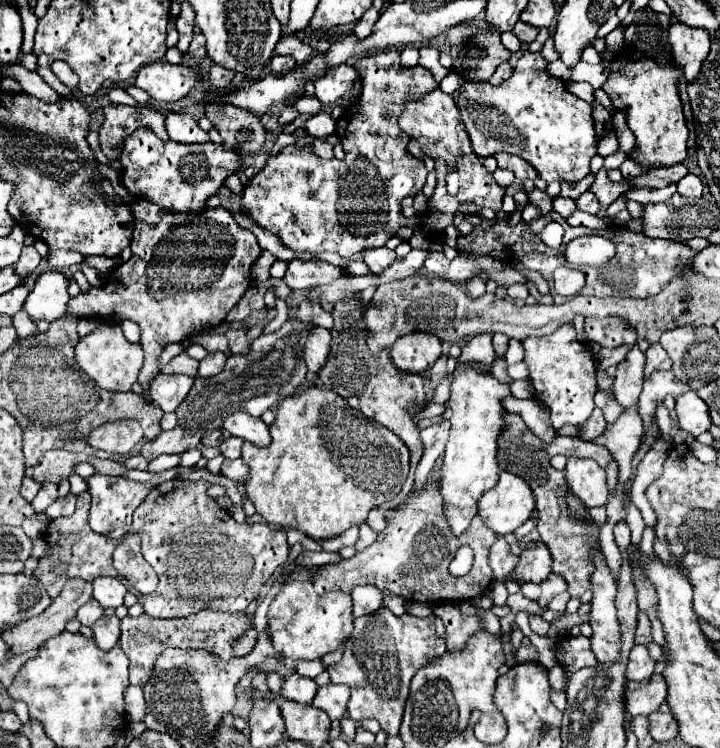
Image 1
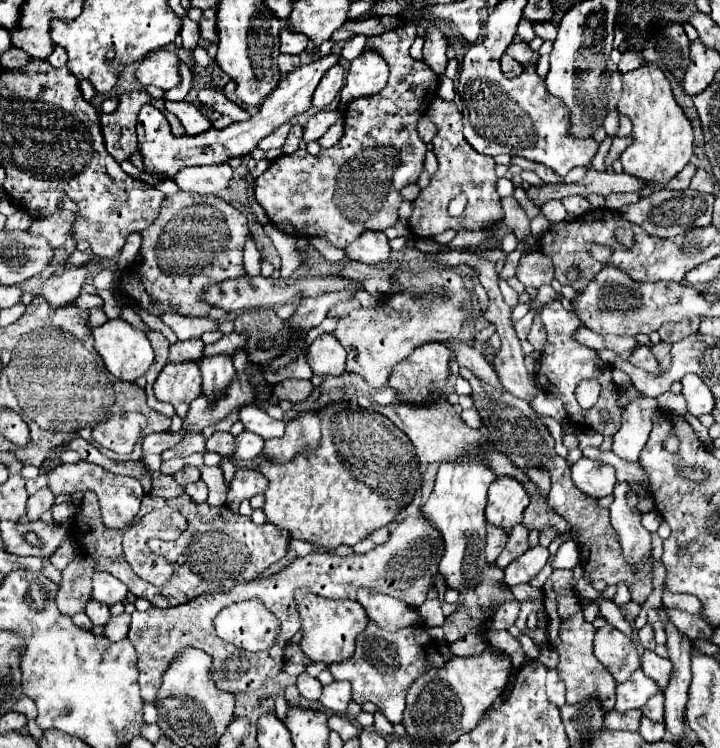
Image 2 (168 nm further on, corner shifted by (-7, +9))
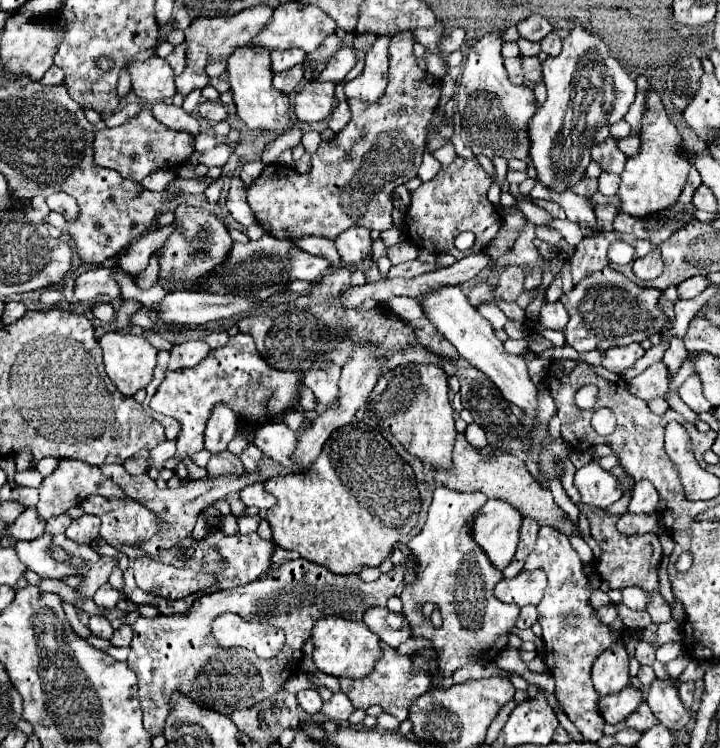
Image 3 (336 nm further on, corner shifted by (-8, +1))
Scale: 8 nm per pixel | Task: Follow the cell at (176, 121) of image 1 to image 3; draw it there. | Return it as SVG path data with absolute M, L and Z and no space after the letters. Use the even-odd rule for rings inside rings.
M155 104L153 106L153 114L157 116L159 122L163 122L167 128L171 130L179 130L179 132L187 132L191 136L199 136L201 128L199 128L199 122L187 114L183 108L177 108L177 106L167 106L167 104Z

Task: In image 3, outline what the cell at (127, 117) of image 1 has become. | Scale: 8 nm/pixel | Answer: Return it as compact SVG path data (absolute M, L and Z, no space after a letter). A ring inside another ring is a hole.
M143 104L141 112L117 128L103 128L95 134L95 162L114 169L135 182L141 182L157 168L177 168L193 154L193 136L165 128L151 112L151 104Z

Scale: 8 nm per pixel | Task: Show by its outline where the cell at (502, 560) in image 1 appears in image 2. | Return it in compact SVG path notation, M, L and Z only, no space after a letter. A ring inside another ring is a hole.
M518 524L514 530L512 530L512 536L508 536L508 542L500 554L500 558L496 560L496 566L498 568L506 568L512 560L516 560L518 556L522 556L530 544L528 544L528 534L530 530L524 526L524 524Z

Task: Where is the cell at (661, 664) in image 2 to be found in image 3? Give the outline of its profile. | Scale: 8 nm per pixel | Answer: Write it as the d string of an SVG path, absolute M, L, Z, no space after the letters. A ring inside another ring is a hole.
M655 678L651 682L647 692L647 704L651 712L657 716L657 720L671 732L683 728L693 714L683 706L677 686L671 680L663 680L663 678Z

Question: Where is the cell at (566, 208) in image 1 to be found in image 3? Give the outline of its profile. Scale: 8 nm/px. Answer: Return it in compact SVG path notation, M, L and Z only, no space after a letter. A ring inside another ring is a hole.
M521 202L521 210L525 212L525 216L529 218L529 222L537 224L537 226L551 226L551 222L555 220L553 216L547 214L547 210L535 206L533 202Z

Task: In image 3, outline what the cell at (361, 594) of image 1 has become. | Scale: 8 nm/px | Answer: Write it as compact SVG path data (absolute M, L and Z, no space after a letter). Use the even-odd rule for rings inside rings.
M377 606L369 608L363 616L363 622L379 636L379 640L383 640L393 648L397 648L401 642L413 636L413 630L405 620L405 616L395 614L387 608L377 608Z

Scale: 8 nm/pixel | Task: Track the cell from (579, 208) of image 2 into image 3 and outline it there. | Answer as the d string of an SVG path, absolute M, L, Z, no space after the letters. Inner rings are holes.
M539 200L539 202L535 202L537 206L541 206L541 208L545 208L553 218L565 218L565 212L561 210L561 206L557 204L557 202L551 202L551 200Z

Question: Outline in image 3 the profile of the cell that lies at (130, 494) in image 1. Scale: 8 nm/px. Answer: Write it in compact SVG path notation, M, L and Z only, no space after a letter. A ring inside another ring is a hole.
M65 458L65 460L61 460L59 468L51 476L47 476L39 486L39 502L37 502L39 516L43 520L49 520L57 514L65 514L65 510L79 506L85 498L89 498L93 494L99 494L99 496L105 496L105 498L119 498L119 500L127 498L127 494L115 482L101 476L97 466L91 466L91 464L81 462L81 460Z

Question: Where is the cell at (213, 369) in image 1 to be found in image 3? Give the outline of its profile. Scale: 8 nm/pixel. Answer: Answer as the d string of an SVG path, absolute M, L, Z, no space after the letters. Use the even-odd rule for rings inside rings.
M215 404L205 428L205 448L209 452L215 454L227 448L227 444L239 430L237 418L237 412L233 412L227 404Z

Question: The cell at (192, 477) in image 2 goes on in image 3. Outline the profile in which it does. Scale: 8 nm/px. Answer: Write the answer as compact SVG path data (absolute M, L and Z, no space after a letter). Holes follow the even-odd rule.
M249 334L231 336L223 348L213 350L201 364L185 370L171 372L167 370L165 380L157 388L155 396L151 398L151 410L159 414L167 414L181 424L181 432L177 436L177 458L189 458L201 452L203 446L203 430L209 418L211 408L217 402L229 404L237 414L249 424L251 428L257 424L265 424L285 412L293 398L299 396L299 376L297 372L281 372L265 364L265 360L255 350L253 338Z

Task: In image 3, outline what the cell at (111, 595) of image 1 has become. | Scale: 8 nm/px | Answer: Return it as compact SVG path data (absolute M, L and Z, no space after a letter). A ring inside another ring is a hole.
M109 582L103 584L103 586L97 590L97 594L93 596L93 602L95 602L97 606L101 606L101 608L115 608L115 604L117 604L119 600L121 600L121 592L115 590Z

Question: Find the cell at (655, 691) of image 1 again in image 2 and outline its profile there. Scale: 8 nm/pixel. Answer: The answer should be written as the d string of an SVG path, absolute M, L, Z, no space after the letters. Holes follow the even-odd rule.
M640 668L622 684L616 686L616 712L628 712L632 708L642 708L650 696L658 692L658 684L648 678Z

